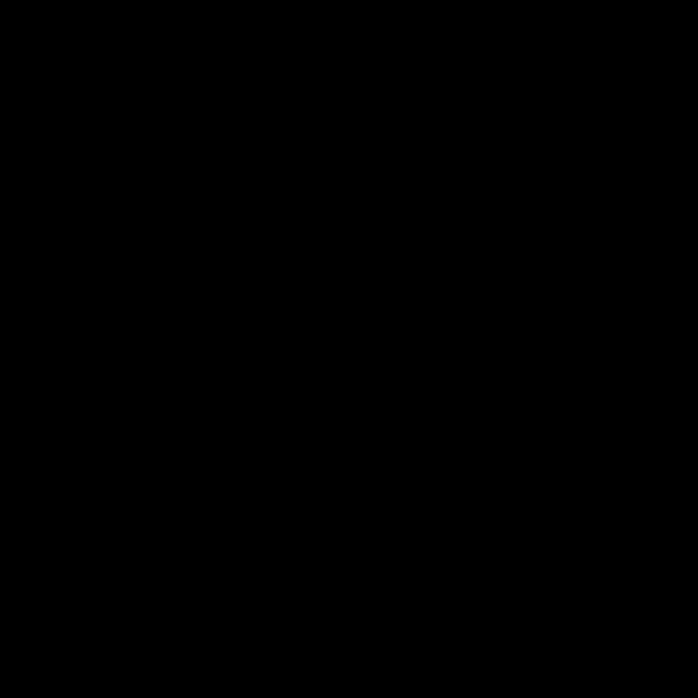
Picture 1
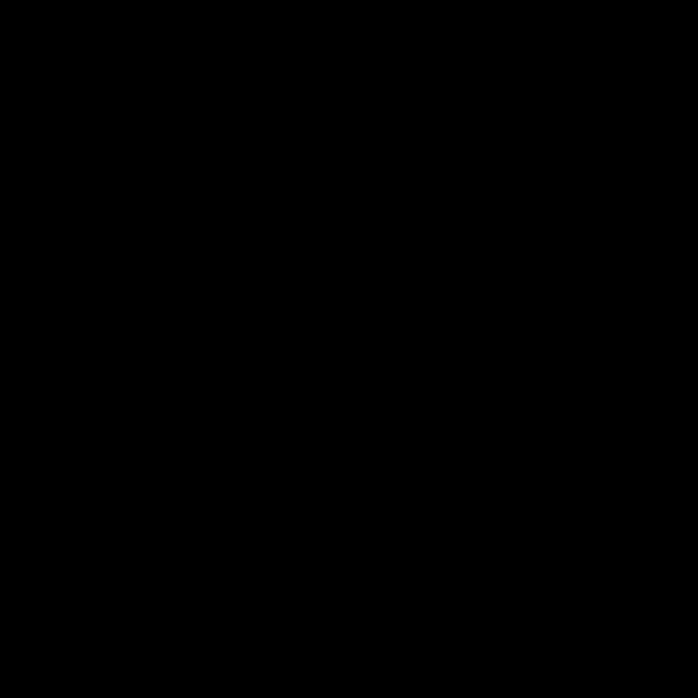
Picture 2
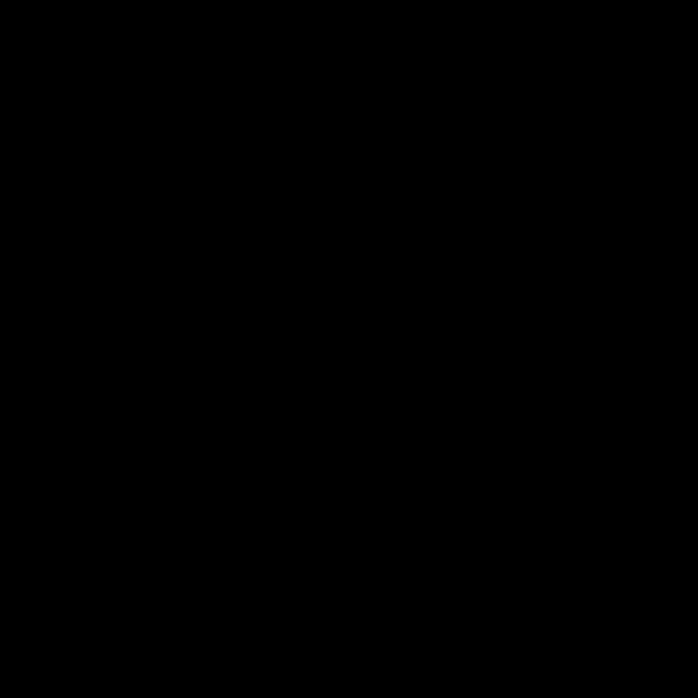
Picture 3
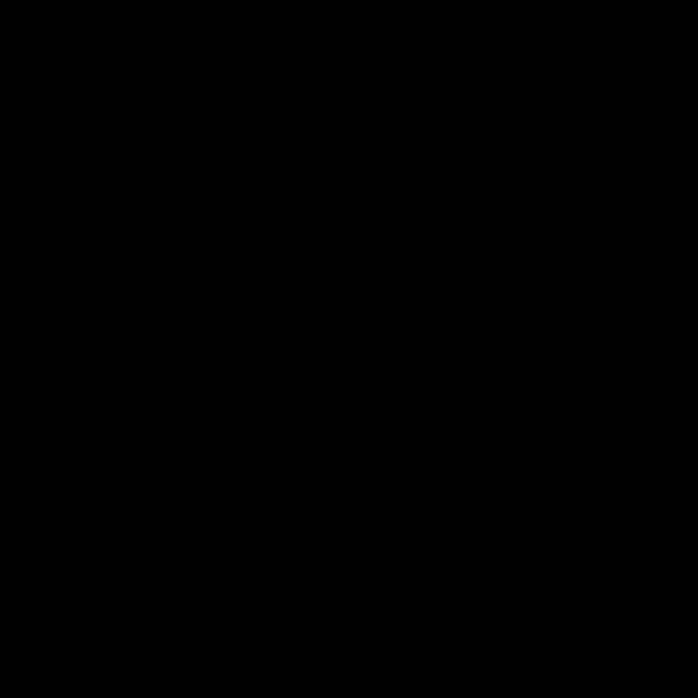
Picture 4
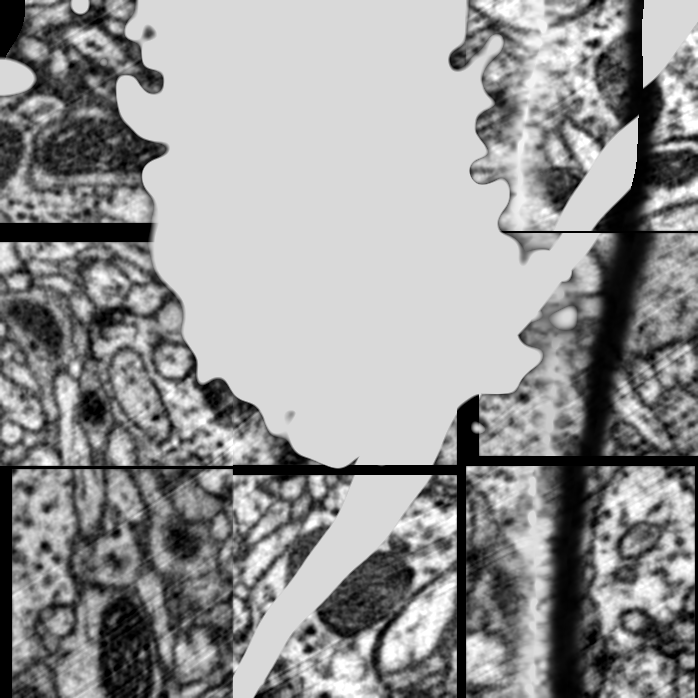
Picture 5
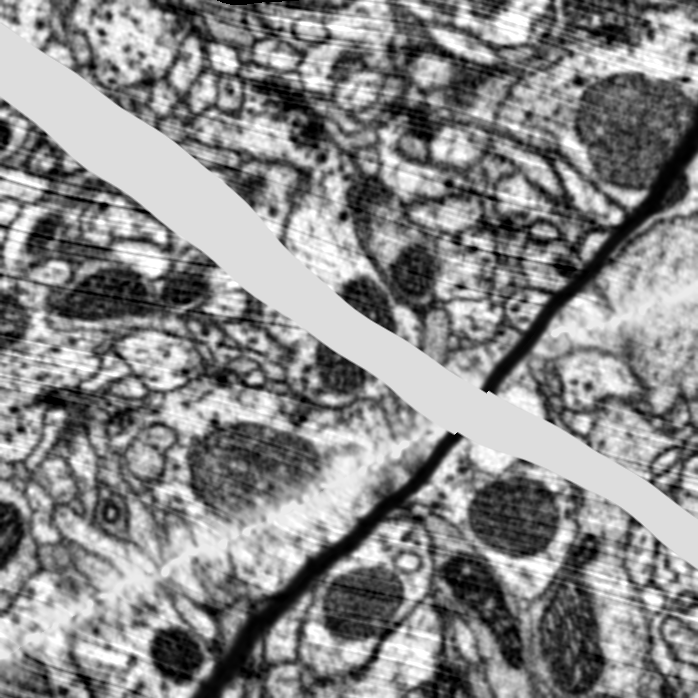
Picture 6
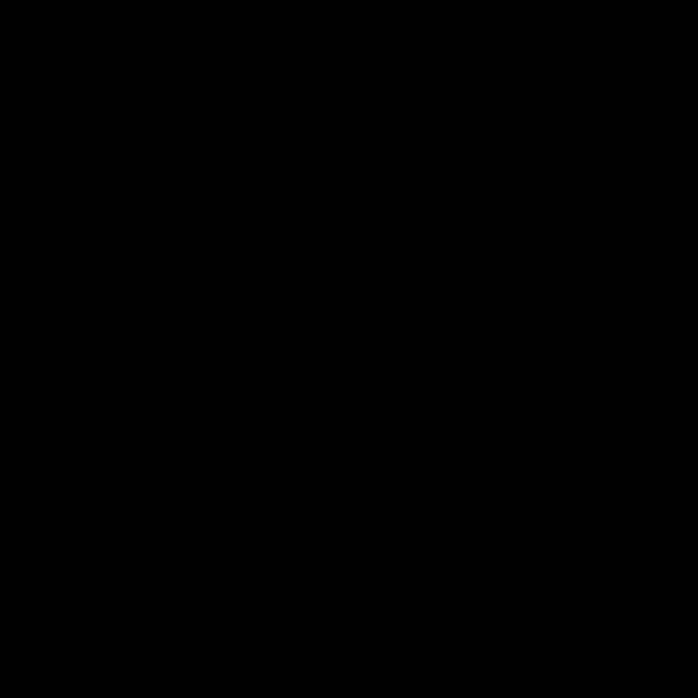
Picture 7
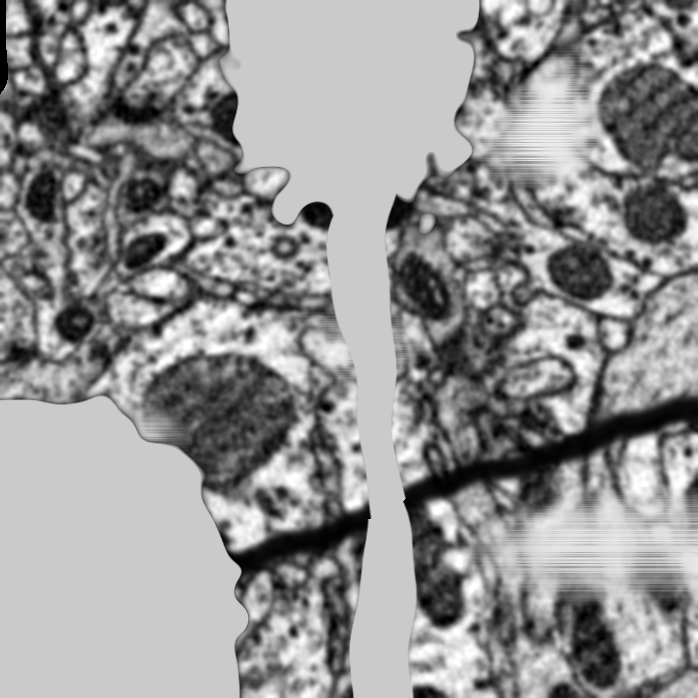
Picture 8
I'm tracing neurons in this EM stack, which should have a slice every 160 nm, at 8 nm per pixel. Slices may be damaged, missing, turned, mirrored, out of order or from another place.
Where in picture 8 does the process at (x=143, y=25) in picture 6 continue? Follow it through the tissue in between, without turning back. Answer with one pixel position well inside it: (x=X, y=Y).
(x=105, y=34)

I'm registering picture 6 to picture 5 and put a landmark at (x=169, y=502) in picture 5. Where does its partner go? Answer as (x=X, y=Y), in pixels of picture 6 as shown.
(x=211, y=592)

